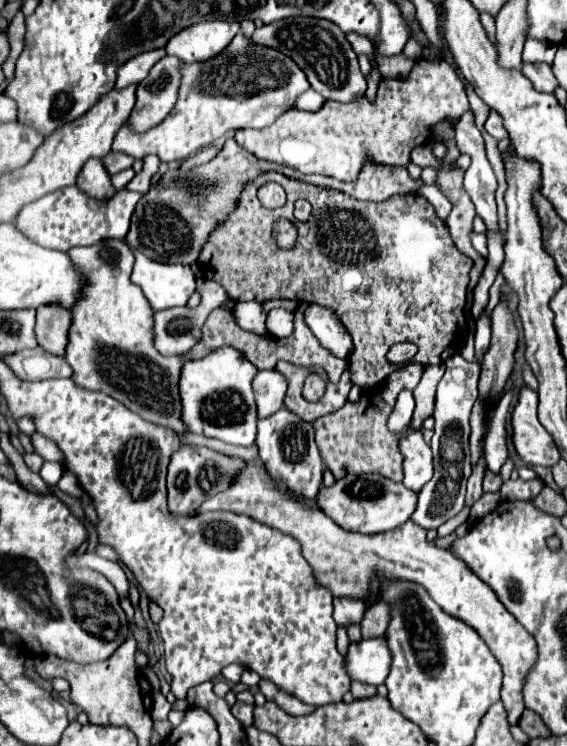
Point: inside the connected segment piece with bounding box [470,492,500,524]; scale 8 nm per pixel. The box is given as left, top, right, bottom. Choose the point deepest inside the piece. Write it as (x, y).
(489, 501)

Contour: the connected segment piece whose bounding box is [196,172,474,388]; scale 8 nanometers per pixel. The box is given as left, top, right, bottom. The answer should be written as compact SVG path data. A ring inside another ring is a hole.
M262 172L256 176L256 180L244 186L236 210L232 210L232 214L228 214L228 218L220 222L208 236L196 264L206 278L222 284L234 302L266 302L270 298L290 298L298 302L306 300L310 304L322 304L334 310L354 340L350 370L352 384L360 388L374 388L396 368L386 360L386 352L394 342L414 342L418 346L414 362L422 366L446 362L446 358L458 354L466 342L464 304L468 272L474 262L454 246L446 224L436 218L434 208L420 194L394 194L380 204L360 202L338 190L318 188L286 178L278 172ZM270 180L278 182L286 190L286 204L276 210L264 208L256 198L258 186ZM298 198L304 198L312 204L314 222L300 222L292 216L292 204ZM276 216L286 216L298 228L298 240L292 250L278 248L270 236Z

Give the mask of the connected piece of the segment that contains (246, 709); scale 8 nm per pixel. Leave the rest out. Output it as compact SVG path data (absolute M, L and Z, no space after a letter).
M236 702L236 704L232 706L232 714L236 714L236 718L240 718L240 722L242 722L244 728L252 726L252 706Z

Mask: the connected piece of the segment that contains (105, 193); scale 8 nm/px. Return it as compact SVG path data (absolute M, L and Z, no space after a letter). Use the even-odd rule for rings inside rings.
M90 158L82 166L82 170L76 178L76 186L80 190L88 190L88 196L92 196L92 198L110 198L112 192L116 192L110 184L108 172L104 170L102 162L96 158ZM104 186L106 186L106 190L104 190Z

